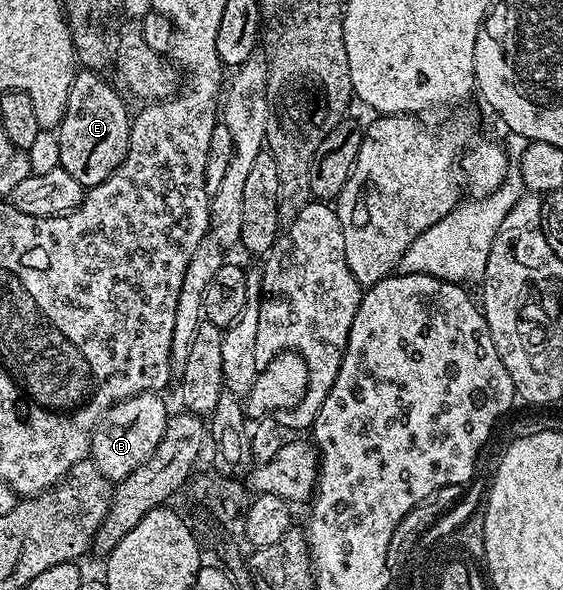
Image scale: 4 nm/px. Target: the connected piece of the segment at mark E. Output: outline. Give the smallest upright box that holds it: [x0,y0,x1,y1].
[57,71,132,187]

